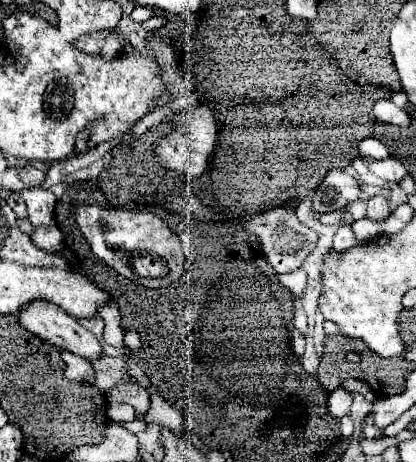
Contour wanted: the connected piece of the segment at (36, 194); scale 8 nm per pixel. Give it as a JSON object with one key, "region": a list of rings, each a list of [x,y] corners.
{"region":[[[24,189],[20,191],[28,205],[30,223],[34,227],[52,227],[54,225],[54,205],[56,197],[48,189]]]}

